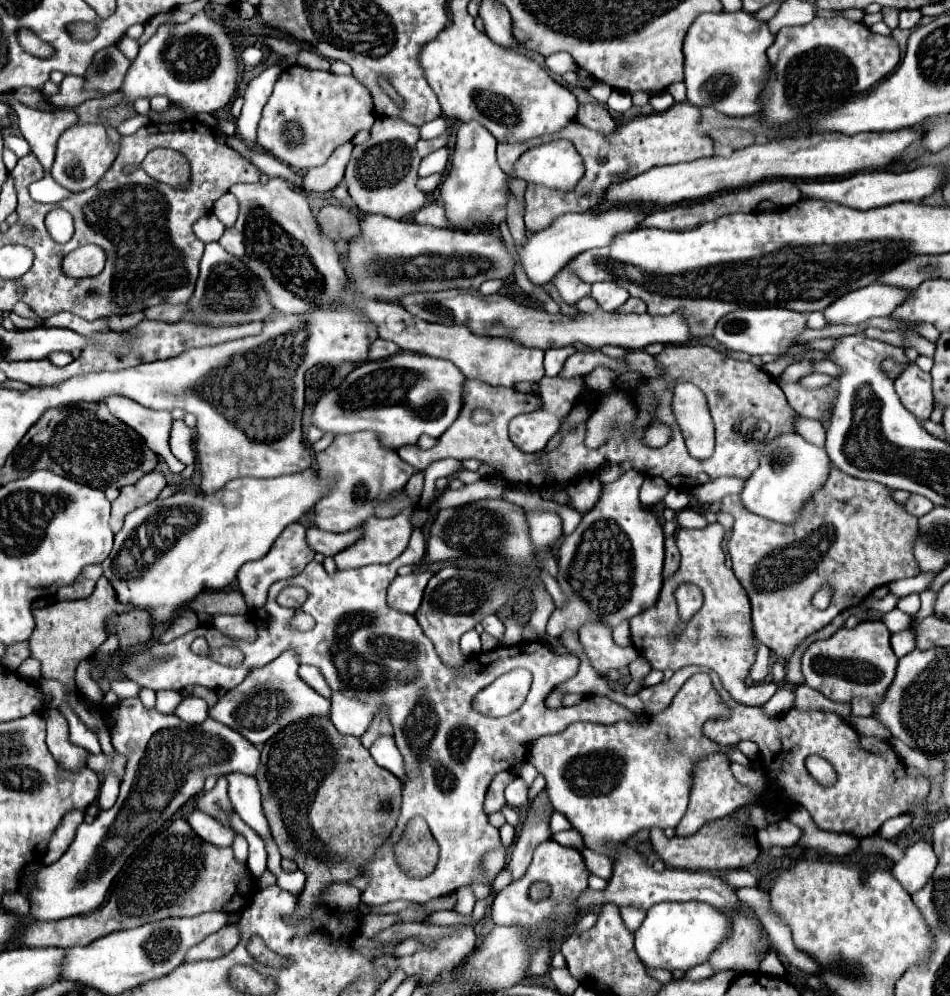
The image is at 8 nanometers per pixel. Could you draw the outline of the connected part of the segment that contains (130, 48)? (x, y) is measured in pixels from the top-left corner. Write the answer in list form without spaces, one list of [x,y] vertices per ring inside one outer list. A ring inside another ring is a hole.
[[[124,35],[124,37],[116,43],[116,47],[118,47],[128,59],[134,59],[134,57],[136,57],[136,51],[138,51],[138,47],[140,47],[140,43],[138,43],[136,39]]]

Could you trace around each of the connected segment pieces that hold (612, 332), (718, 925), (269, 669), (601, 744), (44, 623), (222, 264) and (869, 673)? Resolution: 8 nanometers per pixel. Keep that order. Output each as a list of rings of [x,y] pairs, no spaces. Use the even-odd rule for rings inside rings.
[[[446,289],[438,293],[426,291],[418,295],[410,293],[400,297],[398,303],[408,313],[424,321],[444,323],[444,325],[464,325],[474,335],[504,337],[524,347],[536,347],[536,349],[568,347],[574,343],[582,343],[592,349],[602,349],[604,345],[616,345],[624,349],[644,349],[652,343],[682,345],[692,337],[690,323],[680,311],[674,311],[672,315],[650,315],[650,313],[620,313],[620,311],[598,309],[596,313],[578,313],[576,317],[570,317],[562,313],[552,315],[544,309],[522,305],[508,295],[496,293],[484,297],[478,291],[460,291],[460,289]]]
[[[688,901],[688,903],[658,903],[648,909],[646,919],[636,929],[636,953],[646,967],[666,969],[666,971],[688,971],[694,965],[700,965],[708,955],[726,939],[730,931],[728,917],[708,903]]]
[[[292,649],[284,651],[278,659],[270,661],[266,667],[252,669],[236,689],[230,689],[224,697],[218,699],[214,707],[208,709],[210,719],[238,731],[254,745],[266,743],[272,735],[276,735],[276,731],[308,715],[330,715],[330,701],[318,695],[312,687],[308,687],[300,679],[298,653]]]
[[[696,673],[694,677],[688,679],[688,683],[676,693],[672,705],[660,713],[660,715],[654,715],[654,717],[646,717],[642,725],[630,725],[630,723],[614,723],[614,725],[594,725],[594,723],[574,723],[572,727],[568,727],[566,731],[562,731],[560,735],[548,735],[544,739],[548,739],[548,755],[556,755],[556,775],[552,771],[552,779],[548,777],[548,797],[552,801],[552,807],[554,811],[562,813],[570,823],[572,827],[584,837],[584,843],[588,849],[592,851],[598,851],[598,853],[610,853],[610,847],[612,845],[624,845],[624,839],[634,835],[636,831],[640,829],[652,829],[652,827],[660,827],[660,829],[666,829],[666,827],[676,827],[688,807],[688,795],[690,795],[690,781],[692,781],[692,771],[694,771],[694,765],[704,757],[704,755],[710,755],[710,753],[720,753],[720,751],[726,751],[730,747],[722,747],[722,745],[716,745],[712,743],[710,739],[706,739],[702,735],[702,725],[708,721],[708,719],[714,719],[714,717],[728,717],[730,715],[730,707],[726,707],[726,703],[722,703],[722,697],[714,691],[712,687],[712,681],[706,673]]]
[[[100,577],[96,583],[96,589],[90,597],[78,599],[78,601],[58,601],[54,605],[46,605],[42,609],[34,609],[34,621],[36,627],[30,637],[30,651],[42,665],[42,677],[56,679],[68,687],[68,691],[76,689],[74,673],[82,659],[88,659],[104,641],[106,641],[106,629],[104,619],[114,613],[128,611],[130,607],[120,607],[116,603],[116,593],[112,591],[112,585],[108,579]]]
[[[218,243],[206,245],[204,257],[200,261],[200,277],[188,301],[188,313],[186,313],[188,321],[210,327],[240,325],[248,321],[264,321],[272,315],[272,309],[274,307],[268,299],[262,281],[254,277],[254,273],[244,265],[244,261],[224,251]]]
[[[862,621],[854,629],[842,627],[832,637],[814,641],[802,655],[804,683],[832,701],[848,703],[852,695],[864,695],[874,703],[894,679],[898,657],[890,647],[890,631],[884,623]]]

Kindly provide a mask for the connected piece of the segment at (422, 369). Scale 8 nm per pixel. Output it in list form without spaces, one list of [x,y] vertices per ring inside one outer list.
[[[400,351],[388,359],[364,361],[338,387],[318,399],[312,411],[312,425],[336,437],[356,431],[374,431],[380,435],[380,445],[392,449],[416,445],[420,435],[438,439],[460,413],[462,383],[464,375],[450,361],[428,355]]]

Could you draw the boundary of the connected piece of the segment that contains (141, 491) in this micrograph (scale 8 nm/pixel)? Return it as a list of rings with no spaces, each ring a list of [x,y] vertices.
[[[156,471],[144,475],[134,485],[122,487],[120,495],[112,501],[112,517],[110,517],[112,531],[118,533],[122,523],[124,523],[126,513],[134,511],[136,507],[140,507],[148,501],[154,501],[164,487],[166,487],[166,479],[164,479],[162,473],[156,473]]]

